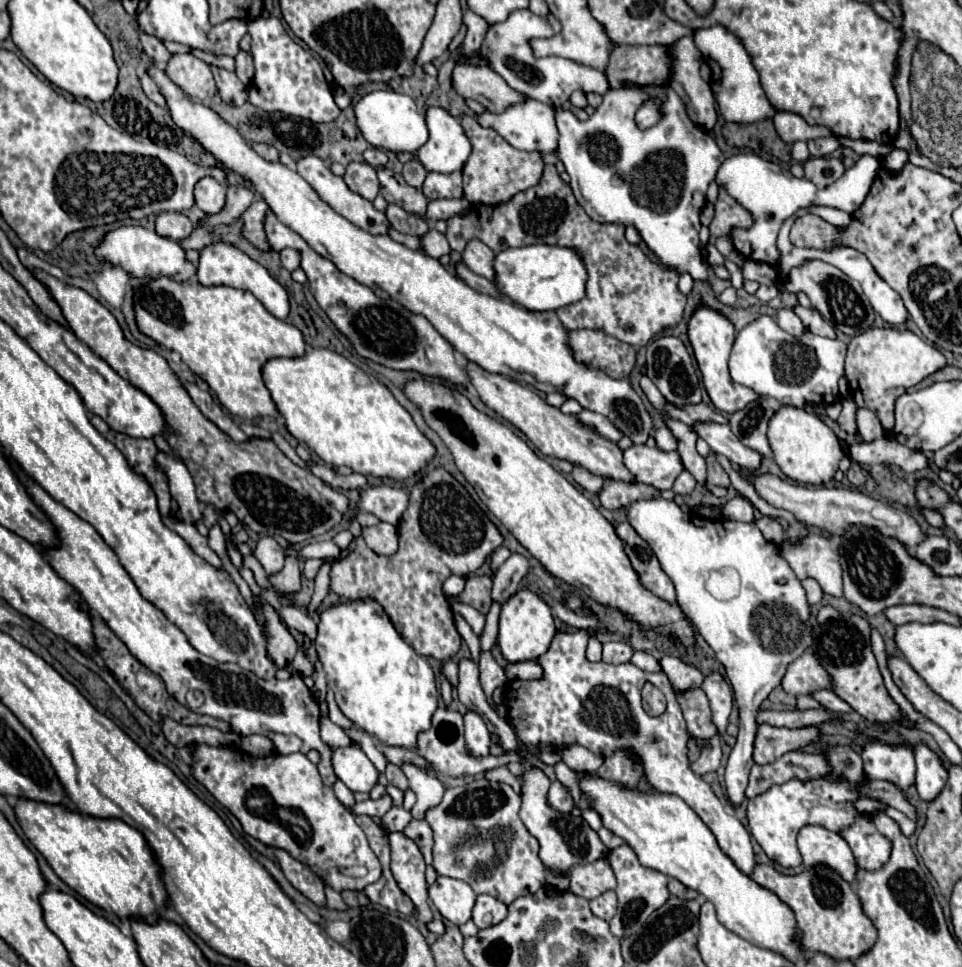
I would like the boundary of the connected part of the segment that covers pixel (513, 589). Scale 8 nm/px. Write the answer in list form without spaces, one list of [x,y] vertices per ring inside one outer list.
[[[512,554],[492,576],[492,600],[504,604],[512,594],[518,592],[520,580],[528,572],[528,560],[522,554]]]

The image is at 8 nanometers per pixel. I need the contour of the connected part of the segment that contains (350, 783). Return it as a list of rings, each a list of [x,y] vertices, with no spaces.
[[[354,746],[336,748],[332,764],[334,764],[336,776],[352,792],[370,792],[376,786],[378,776],[380,776],[380,772],[368,760],[362,748],[354,748]]]

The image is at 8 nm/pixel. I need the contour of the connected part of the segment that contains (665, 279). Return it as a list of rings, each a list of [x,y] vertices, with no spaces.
[[[546,164],[540,182],[518,192],[508,202],[496,206],[470,206],[466,214],[450,218],[446,238],[452,250],[460,254],[474,238],[484,242],[496,254],[506,248],[530,244],[552,244],[578,250],[588,270],[586,296],[570,306],[558,308],[556,314],[560,322],[568,330],[602,330],[620,342],[642,348],[654,336],[680,322],[686,296],[678,290],[678,270],[652,262],[640,246],[634,246],[624,238],[624,230],[624,224],[594,222],[576,202],[572,188],[560,178],[556,168]]]

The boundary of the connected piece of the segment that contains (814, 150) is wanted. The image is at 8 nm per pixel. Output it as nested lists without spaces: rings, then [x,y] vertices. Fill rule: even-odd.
[[[816,138],[816,140],[808,140],[806,144],[812,156],[828,156],[840,148],[836,138]]]

